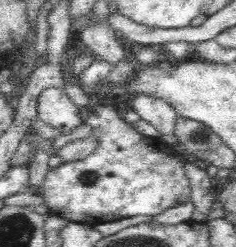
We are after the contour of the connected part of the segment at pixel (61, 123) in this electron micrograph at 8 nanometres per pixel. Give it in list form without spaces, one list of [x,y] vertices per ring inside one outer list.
[[[50,87],[39,94],[37,118],[59,132],[60,136],[70,134],[83,124],[79,108],[70,97],[56,87]]]

